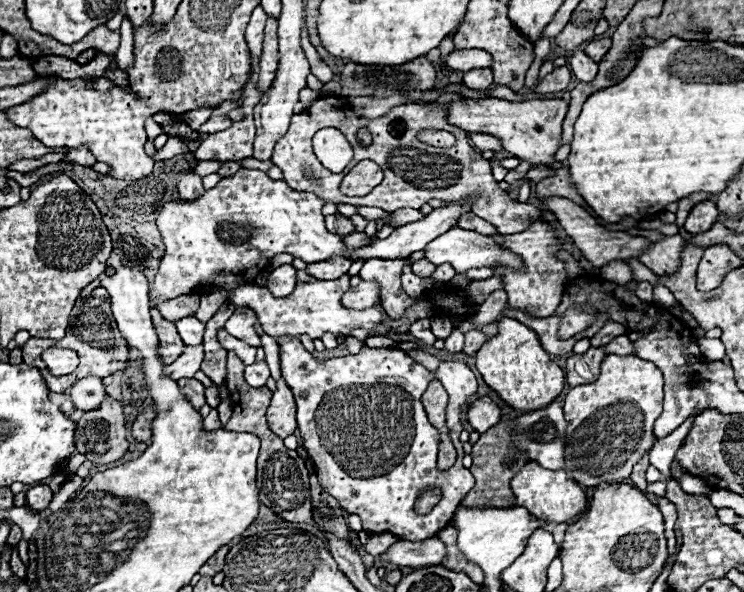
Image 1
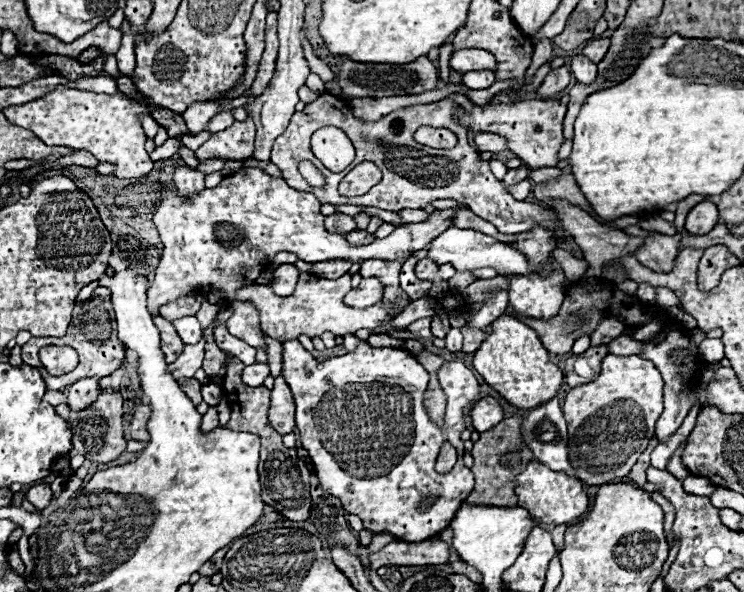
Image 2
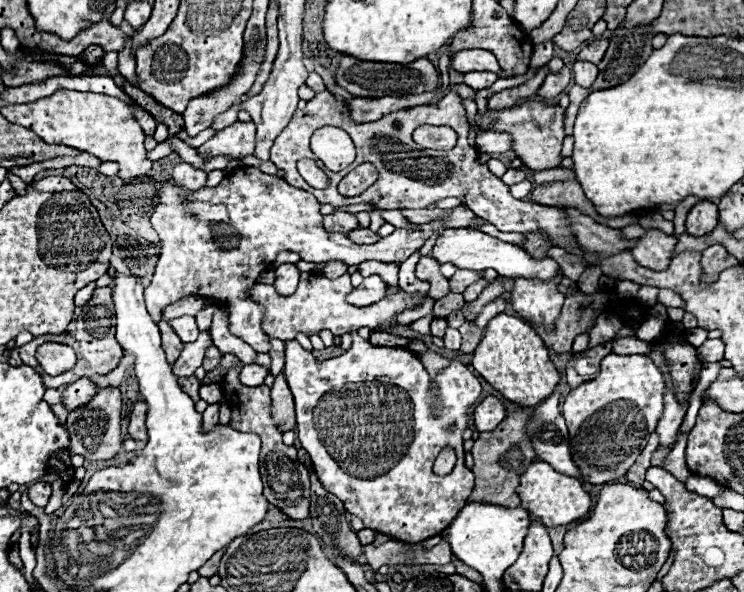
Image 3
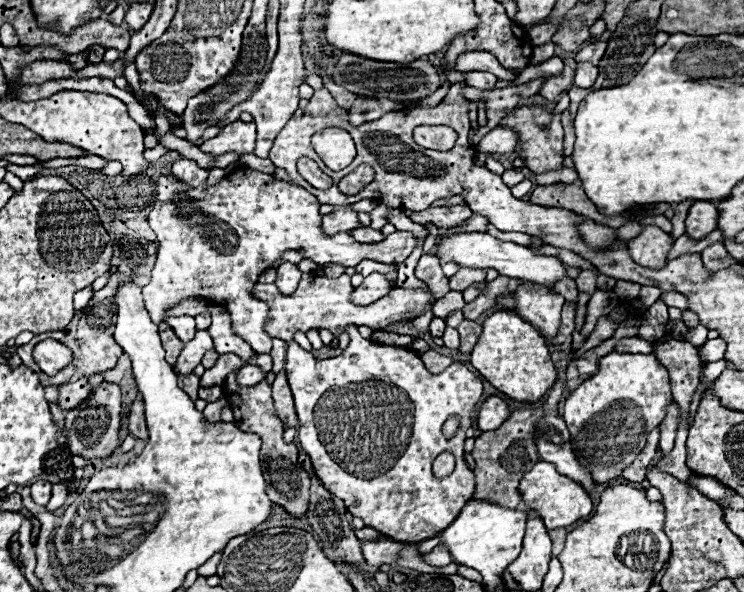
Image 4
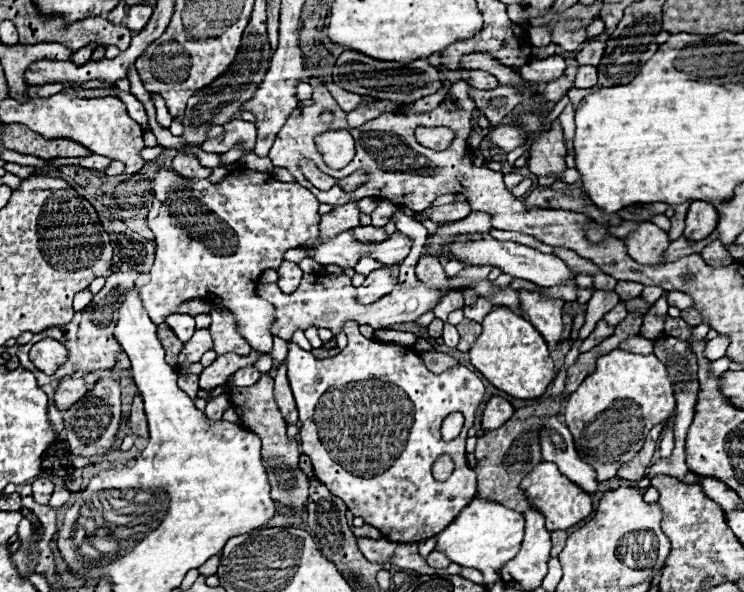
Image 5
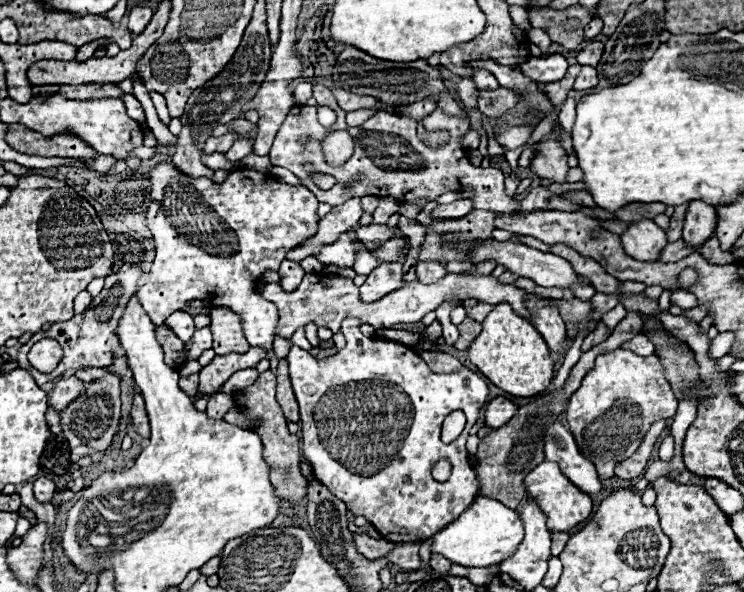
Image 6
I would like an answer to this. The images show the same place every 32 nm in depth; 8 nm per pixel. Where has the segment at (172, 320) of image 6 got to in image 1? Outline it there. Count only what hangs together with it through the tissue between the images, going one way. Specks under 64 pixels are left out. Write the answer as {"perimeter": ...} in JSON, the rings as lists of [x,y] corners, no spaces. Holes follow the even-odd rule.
{"perimeter":[[[186,316],[186,318],[178,320],[176,328],[178,328],[178,334],[182,336],[186,346],[200,346],[202,344],[204,324],[198,322],[194,316]]]}

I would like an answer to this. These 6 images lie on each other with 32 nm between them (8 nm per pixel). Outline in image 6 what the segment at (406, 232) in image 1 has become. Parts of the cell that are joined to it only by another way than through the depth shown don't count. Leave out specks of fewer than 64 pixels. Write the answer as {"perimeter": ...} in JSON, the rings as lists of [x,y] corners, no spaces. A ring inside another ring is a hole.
{"perimeter":[[[160,162],[150,172],[150,192],[152,204],[148,206],[146,220],[154,234],[156,260],[152,262],[150,280],[138,288],[138,300],[150,320],[158,326],[174,310],[180,310],[180,306],[192,300],[206,300],[210,306],[224,306],[240,316],[242,330],[250,346],[272,350],[278,316],[266,316],[264,324],[254,324],[256,284],[266,270],[278,270],[288,250],[298,248],[318,230],[318,200],[314,194],[306,186],[278,182],[254,170],[234,170],[222,184],[216,184],[208,178],[192,180],[168,162]],[[342,234],[330,246],[324,246],[315,257],[322,264],[336,264],[340,268],[352,268],[354,258],[356,258],[356,246],[354,246],[350,234]],[[398,236],[398,238],[390,238],[390,242],[378,246],[378,250],[370,250],[370,252],[380,262],[398,262],[398,260],[402,260],[406,256],[408,248],[410,248],[410,242],[406,238],[402,238],[402,236]]]}

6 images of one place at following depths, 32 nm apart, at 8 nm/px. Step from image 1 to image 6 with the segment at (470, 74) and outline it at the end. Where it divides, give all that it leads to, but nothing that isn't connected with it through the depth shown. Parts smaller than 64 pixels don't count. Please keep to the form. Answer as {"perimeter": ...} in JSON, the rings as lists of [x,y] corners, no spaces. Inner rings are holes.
{"perimeter":[[[476,70],[472,74],[472,78],[474,78],[474,84],[478,84],[478,90],[496,90],[496,88],[500,88],[498,80],[486,70]]]}

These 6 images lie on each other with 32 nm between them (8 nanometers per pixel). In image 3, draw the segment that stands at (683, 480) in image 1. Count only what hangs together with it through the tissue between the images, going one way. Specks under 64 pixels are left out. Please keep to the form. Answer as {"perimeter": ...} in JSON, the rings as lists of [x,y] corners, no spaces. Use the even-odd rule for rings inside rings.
{"perimeter":[[[690,476],[684,484],[686,484],[688,490],[694,490],[696,494],[702,494],[706,498],[714,498],[722,490],[720,484],[716,484],[710,478],[702,478],[702,476]]]}

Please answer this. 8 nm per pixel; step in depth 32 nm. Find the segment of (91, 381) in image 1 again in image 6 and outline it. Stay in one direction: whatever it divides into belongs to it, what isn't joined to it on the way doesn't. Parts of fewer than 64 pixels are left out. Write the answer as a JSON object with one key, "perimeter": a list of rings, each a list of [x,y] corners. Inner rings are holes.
{"perimeter":[[[70,376],[70,378],[62,378],[54,384],[54,390],[52,390],[52,398],[50,398],[50,404],[56,408],[56,410],[64,410],[68,404],[72,404],[72,400],[76,400],[80,394],[82,394],[84,388],[84,382]]]}

